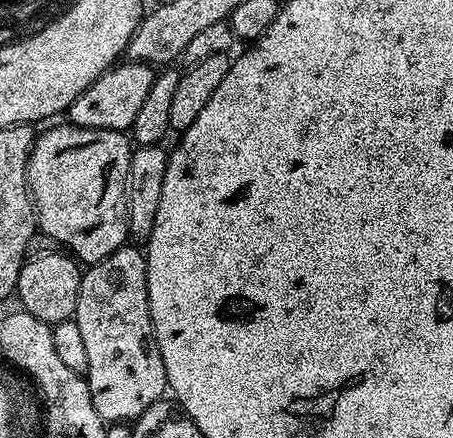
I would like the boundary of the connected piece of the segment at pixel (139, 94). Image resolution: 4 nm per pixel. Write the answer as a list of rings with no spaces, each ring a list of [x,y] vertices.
[[[126,60],[124,63],[116,63],[97,78],[84,93],[77,95],[73,103],[65,110],[65,117],[70,124],[79,125],[82,129],[118,129],[130,130],[133,119],[137,119],[137,111],[141,111],[141,103],[145,103],[145,95],[149,95],[149,87],[153,87],[157,73],[150,64],[142,61]]]

